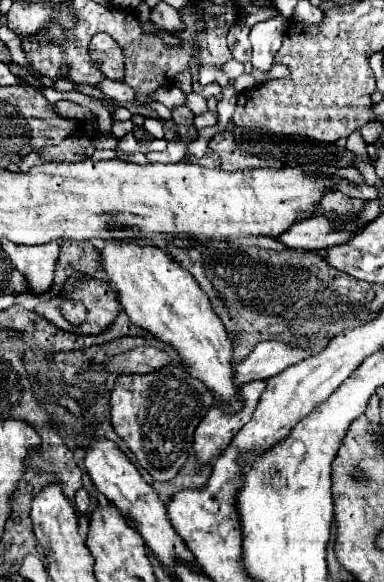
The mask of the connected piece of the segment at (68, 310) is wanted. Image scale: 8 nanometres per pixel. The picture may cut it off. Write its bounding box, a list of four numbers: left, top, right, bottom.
[63,300,87,326]

